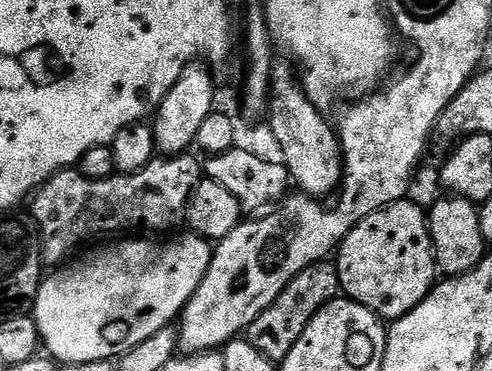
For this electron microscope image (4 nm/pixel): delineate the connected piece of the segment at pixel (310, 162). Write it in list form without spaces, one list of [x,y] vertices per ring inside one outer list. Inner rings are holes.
[[[277,74],[274,79],[274,94],[266,112],[266,123],[272,127],[282,149],[285,150],[284,165],[288,169],[293,184],[300,183],[299,190],[304,193],[320,193],[316,191],[335,192],[340,186],[344,174],[344,152],[340,149],[339,134],[334,133],[334,127],[324,120],[325,112],[317,109],[308,101],[308,95],[295,78]]]

